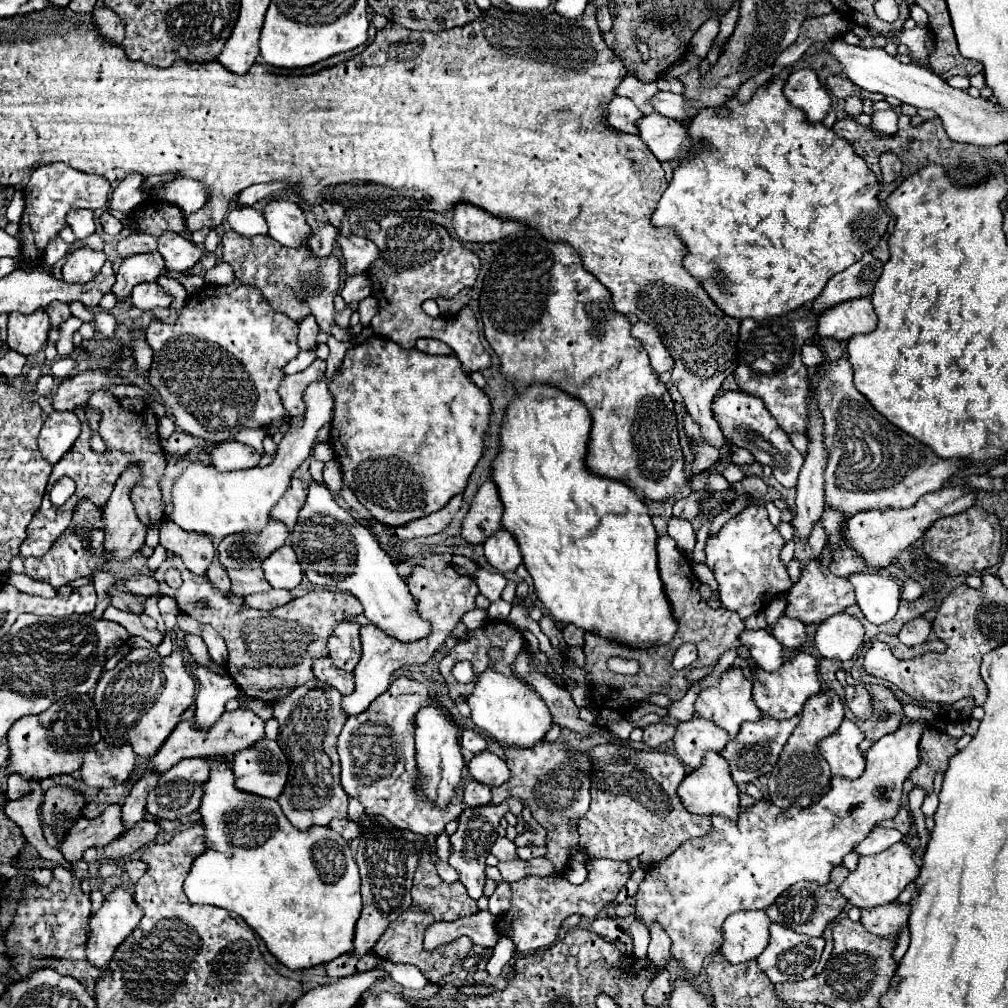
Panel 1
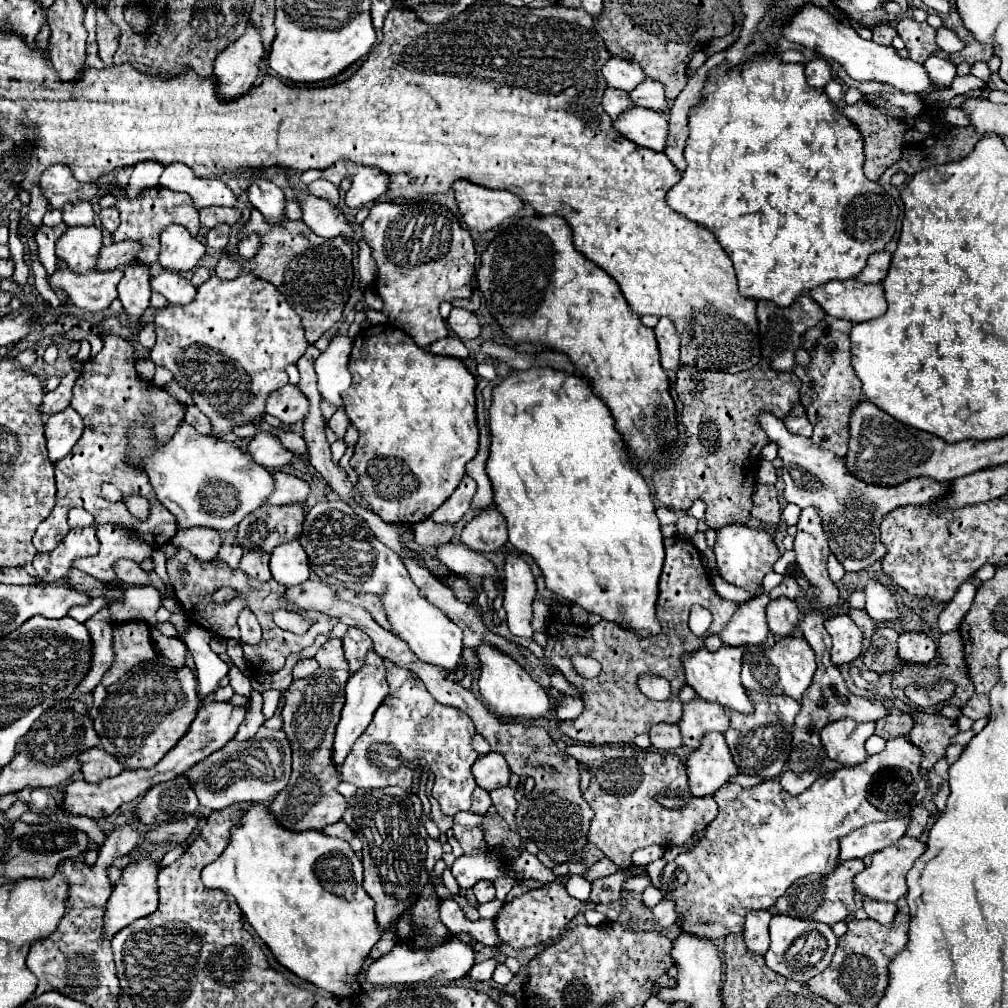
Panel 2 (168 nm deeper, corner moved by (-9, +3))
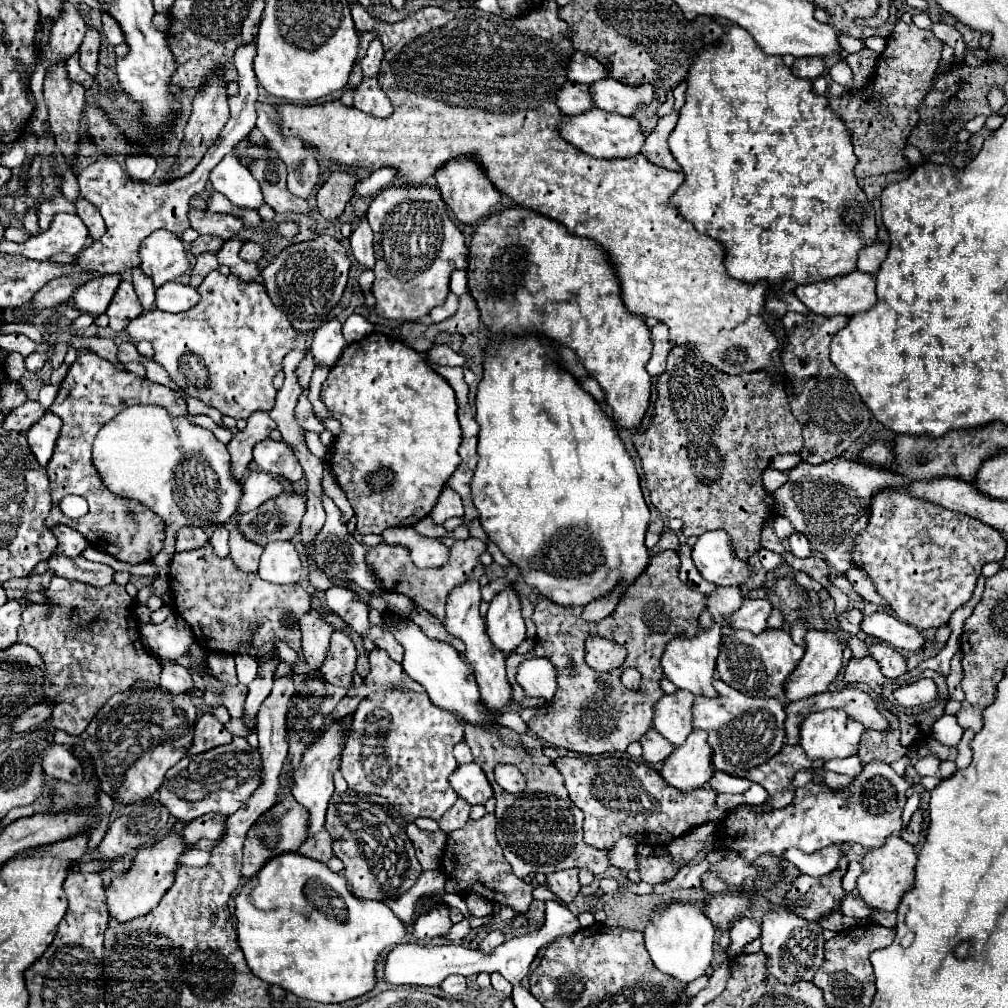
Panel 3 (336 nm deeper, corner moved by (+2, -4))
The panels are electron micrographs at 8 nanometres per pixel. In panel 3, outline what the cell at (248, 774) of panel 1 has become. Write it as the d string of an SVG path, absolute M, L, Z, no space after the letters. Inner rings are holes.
M233 737L229 745L215 747L201 755L187 755L177 765L173 765L159 789L159 801L173 817L187 823L205 813L233 815L259 787L259 773L259 753L249 747L247 739Z

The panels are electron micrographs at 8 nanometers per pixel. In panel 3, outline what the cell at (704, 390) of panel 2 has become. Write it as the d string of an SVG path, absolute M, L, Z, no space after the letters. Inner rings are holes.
M673 345L667 355L667 369L657 379L657 401L651 423L633 431L633 445L641 457L645 483L655 509L665 517L679 517L685 537L699 537L713 529L727 531L737 549L737 557L749 561L761 549L763 523L777 511L773 495L763 487L763 471L777 455L801 453L803 435L801 425L789 409L783 385L775 385L767 373L755 371L731 377L701 361L699 355L689 355L685 345Z

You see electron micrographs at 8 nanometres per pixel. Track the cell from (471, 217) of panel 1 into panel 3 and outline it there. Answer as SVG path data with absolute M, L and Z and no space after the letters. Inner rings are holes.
M461 157L461 159L449 159L449 163L443 163L441 169L435 171L437 187L443 195L443 201L451 207L455 217L461 223L473 225L481 217L485 217L497 203L499 203L499 191L493 187L489 177L485 175L485 169L477 159L473 157Z

